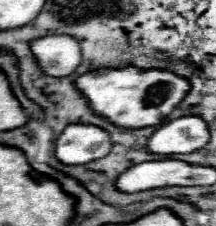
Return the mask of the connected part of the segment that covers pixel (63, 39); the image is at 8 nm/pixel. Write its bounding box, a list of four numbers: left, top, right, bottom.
[32,34,82,76]

